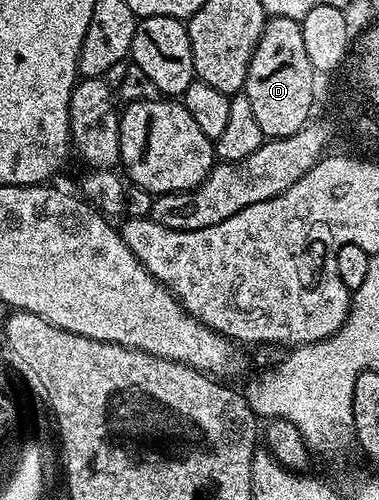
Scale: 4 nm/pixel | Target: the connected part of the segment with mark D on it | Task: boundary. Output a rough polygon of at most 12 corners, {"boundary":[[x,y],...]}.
{"boundary":[[275,16],[251,54],[243,95],[267,138],[311,119],[300,23]]}

